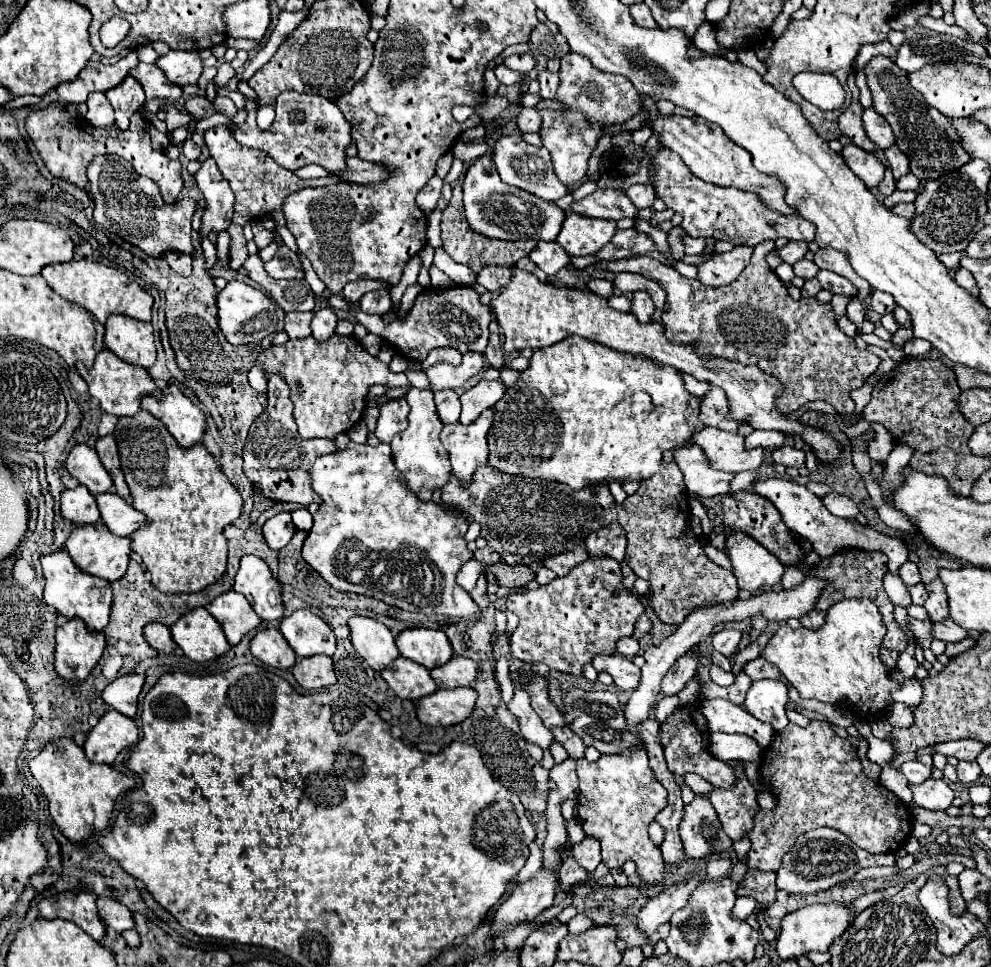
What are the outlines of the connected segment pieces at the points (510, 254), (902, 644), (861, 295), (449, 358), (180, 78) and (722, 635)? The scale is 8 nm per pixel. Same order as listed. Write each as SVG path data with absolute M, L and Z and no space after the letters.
M456 185L454 187L454 195L450 205L442 211L442 241L444 241L444 251L462 265L468 265L474 273L478 273L484 267L492 267L492 265L500 265L500 267L514 267L518 259L528 257L530 251L534 249L536 241L496 241L496 239L488 239L488 237L480 237L480 233L472 233L472 229L468 229L468 221L464 217L464 205L462 205L462 187Z
M840 549L840 553L834 553L832 557L824 557L820 559L816 565L810 567L808 575L810 577L820 577L824 581L828 581L828 585L824 587L824 593L820 593L818 601L816 601L816 609L812 609L812 613L806 613L804 617L800 617L802 627L806 629L818 629L820 625L824 625L824 615L828 611L830 605L834 605L840 599L850 599L850 597L866 597L870 601L876 603L876 607L882 613L884 625L888 629L884 641L882 641L882 649L890 649L890 651L898 651L902 653L908 645L906 635L898 629L898 623L894 621L892 615L892 601L888 599L884 587L882 587L882 577L886 573L886 557L884 553L860 553L860 549Z
M818 249L818 253L814 255L814 263L820 267L820 269L828 269L828 271L834 271L842 277L846 277L856 289L858 289L858 299L862 301L862 307L867 320L867 307L866 297L872 293L872 287L868 285L868 281L864 281L848 263L846 255L836 251L836 249Z
M438 347L438 349L430 351L428 357L422 361L422 369L428 369L428 365L440 363L440 361L446 361L446 363L452 363L452 365L460 365L462 355L456 349L452 349L452 347Z
M170 51L168 55L160 57L156 65L160 65L166 77L180 87L196 85L204 71L204 61L200 59L198 51Z
M722 629L722 631L718 631L718 633L714 635L712 645L714 645L714 649L720 651L722 655L732 657L732 655L736 653L736 649L738 649L740 639L742 639L742 633L740 633L738 629Z

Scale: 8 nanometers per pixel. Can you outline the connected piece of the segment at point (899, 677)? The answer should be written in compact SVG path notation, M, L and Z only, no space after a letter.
M902 653L898 657L898 663L896 663L896 671L892 671L892 679L898 683L898 687L904 685L904 679L908 677L914 677L914 671L918 669L918 661L906 653Z

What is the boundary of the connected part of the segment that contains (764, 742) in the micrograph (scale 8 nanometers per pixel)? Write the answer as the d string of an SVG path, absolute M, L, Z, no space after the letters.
M704 699L702 713L708 721L710 731L722 733L744 733L758 741L760 747L768 747L774 737L774 729L768 723L752 717L744 707L732 705L728 699Z

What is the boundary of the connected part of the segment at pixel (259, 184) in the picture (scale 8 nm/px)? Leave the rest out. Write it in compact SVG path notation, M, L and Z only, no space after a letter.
M218 125L218 127L208 129L204 133L204 141L206 141L208 149L210 149L210 155L216 159L216 165L218 165L222 177L230 183L230 187L232 187L232 191L236 195L234 209L238 213L248 213L248 215L252 215L256 219L268 217L274 211L282 211L284 199L290 193L294 193L294 191L298 191L302 187L322 187L322 185L328 185L328 183L342 181L340 177L334 177L334 175L328 175L324 179L300 179L292 171L282 169L280 165L276 165L274 159L268 157L266 153L256 151L256 149L248 149L248 147L236 143L234 137L232 137L232 131L226 125Z

